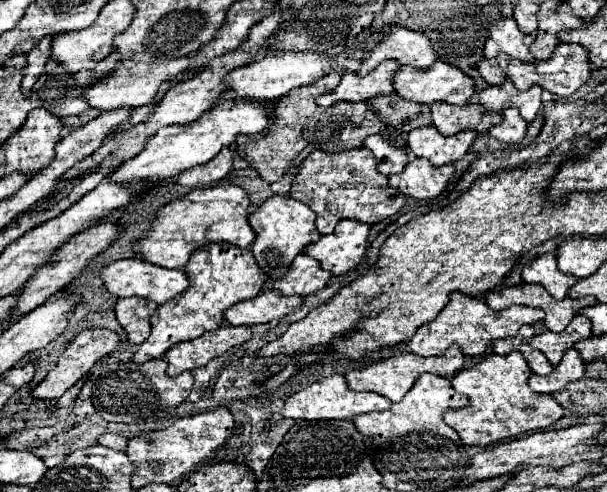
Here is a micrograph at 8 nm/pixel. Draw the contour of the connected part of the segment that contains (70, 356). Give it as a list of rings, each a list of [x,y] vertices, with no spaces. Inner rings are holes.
[[[84,329],[76,335],[76,339],[66,347],[66,351],[60,355],[56,367],[46,375],[46,379],[42,383],[38,383],[32,391],[34,397],[38,399],[52,399],[52,397],[60,397],[64,391],[68,391],[78,379],[82,379],[102,357],[114,353],[116,349],[120,349],[120,335],[110,331],[110,329]]]

